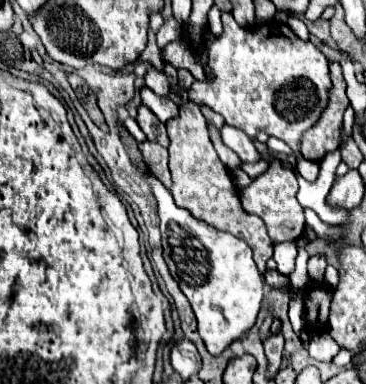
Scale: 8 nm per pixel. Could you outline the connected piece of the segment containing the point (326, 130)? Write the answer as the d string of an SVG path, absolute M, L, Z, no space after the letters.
M330 61L330 79L332 89L328 93L328 107L320 115L318 123L310 127L300 141L300 153L308 161L322 161L330 151L336 151L342 143L342 115L348 107L346 81L342 77L342 67L336 61Z

